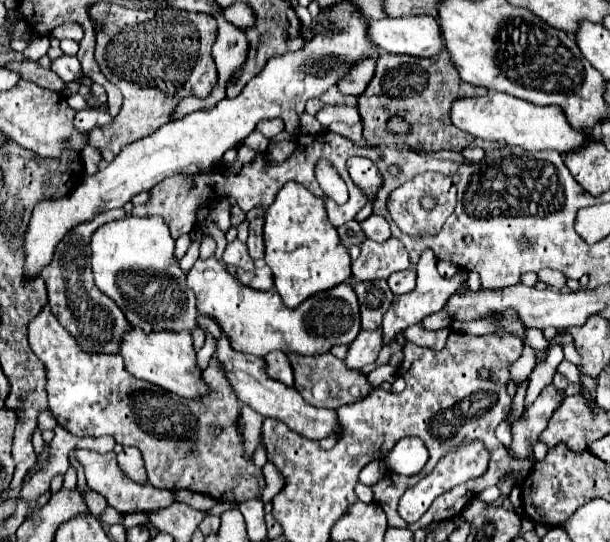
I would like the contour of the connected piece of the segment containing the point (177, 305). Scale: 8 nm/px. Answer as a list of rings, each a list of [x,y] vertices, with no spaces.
[[[125,216],[99,226],[91,236],[91,268],[95,286],[123,310],[131,326],[151,330],[187,330],[197,326],[195,296],[185,284],[173,250],[175,240],[161,216]]]

